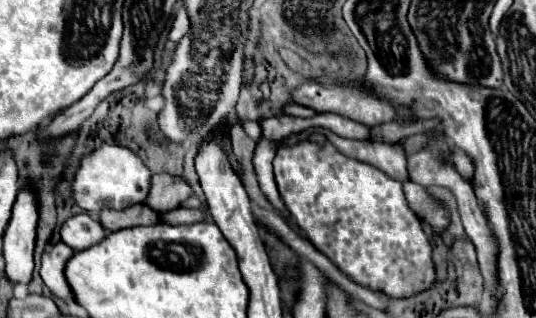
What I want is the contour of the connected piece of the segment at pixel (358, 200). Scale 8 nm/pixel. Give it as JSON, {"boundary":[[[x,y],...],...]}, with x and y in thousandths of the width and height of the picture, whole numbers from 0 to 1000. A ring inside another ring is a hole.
{"boundary":[[[558,440],[554,453],[524,459],[509,503],[509,528],[513,572],[547,698],[562,717],[573,755],[659,887],[729,937],[767,937],[808,899],[808,881],[815,874],[812,824],[804,818],[808,780],[785,704],[763,704],[763,648],[748,572],[700,535],[700,522],[685,509],[636,484],[618,447],[591,453],[580,440]]]}

